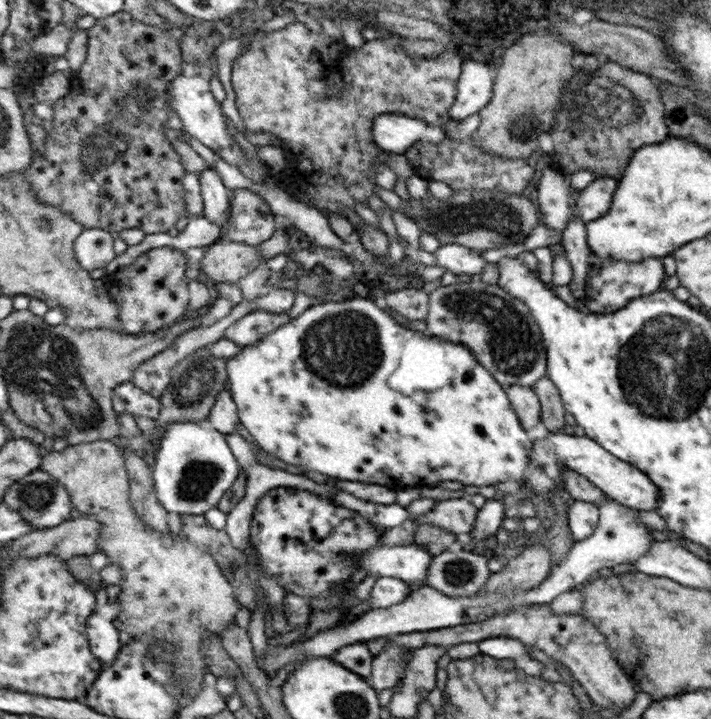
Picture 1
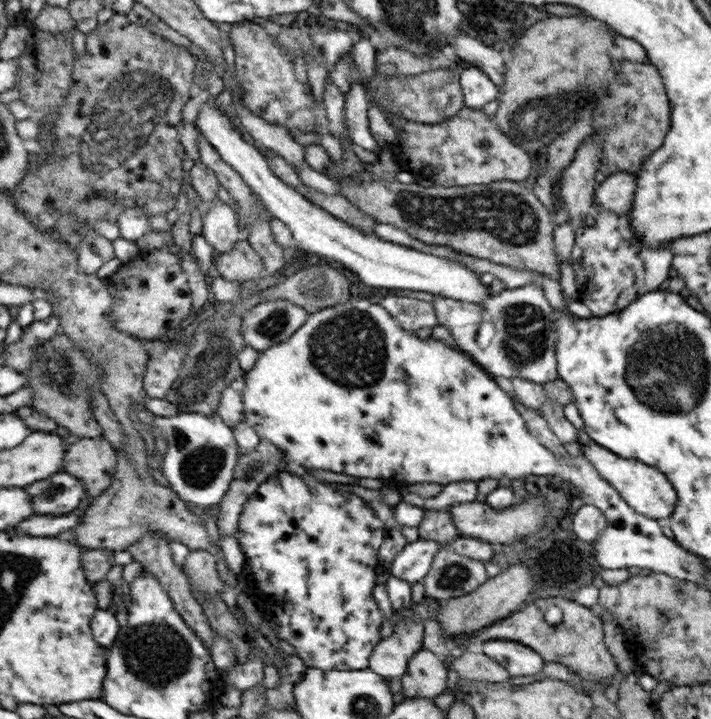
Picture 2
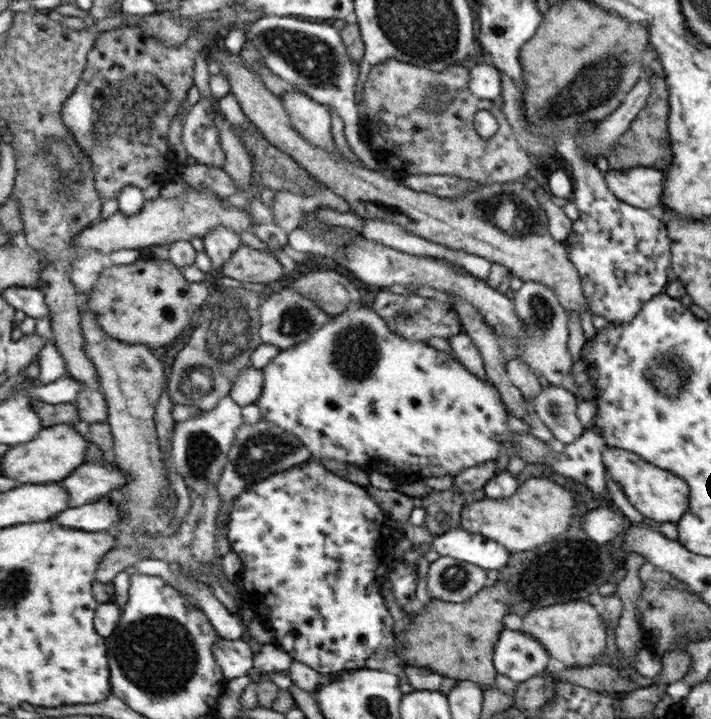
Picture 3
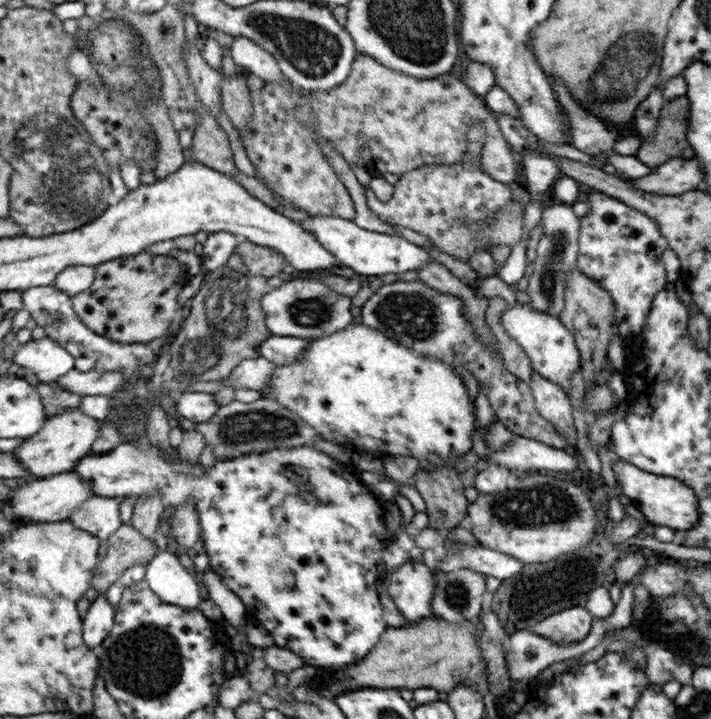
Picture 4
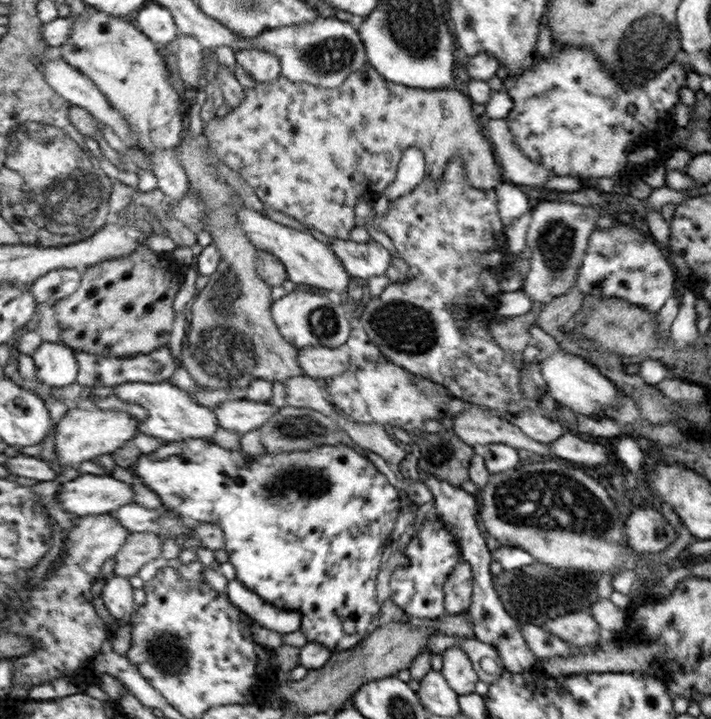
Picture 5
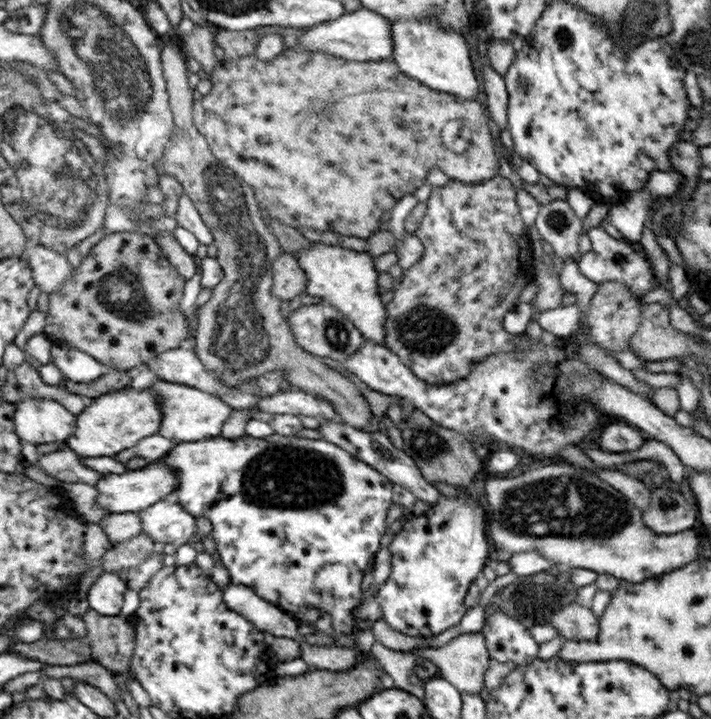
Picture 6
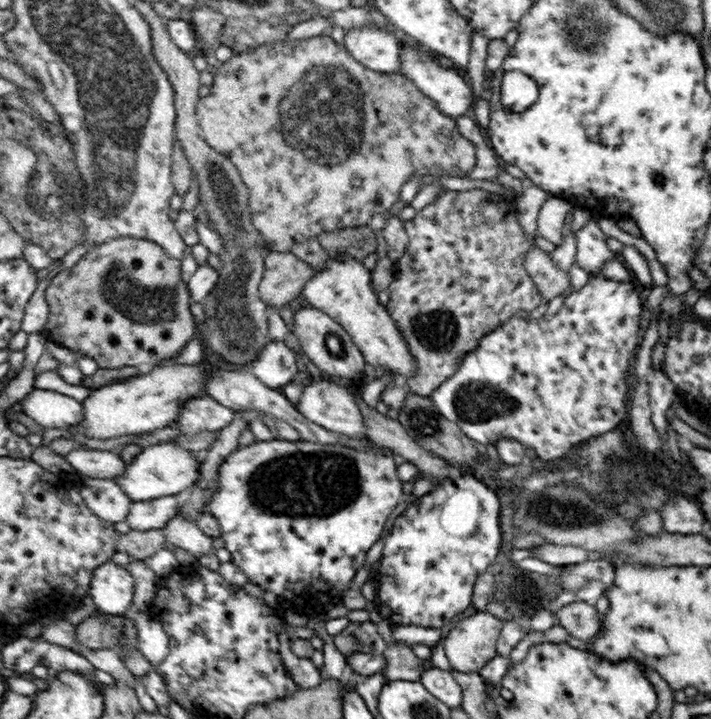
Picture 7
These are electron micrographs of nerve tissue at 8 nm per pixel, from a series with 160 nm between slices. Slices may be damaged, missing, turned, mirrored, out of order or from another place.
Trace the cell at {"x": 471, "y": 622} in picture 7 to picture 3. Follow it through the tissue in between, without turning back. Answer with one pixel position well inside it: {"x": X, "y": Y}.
{"x": 465, "y": 700}

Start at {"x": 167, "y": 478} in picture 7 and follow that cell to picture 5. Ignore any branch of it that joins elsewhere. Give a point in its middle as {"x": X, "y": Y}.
{"x": 93, "y": 495}

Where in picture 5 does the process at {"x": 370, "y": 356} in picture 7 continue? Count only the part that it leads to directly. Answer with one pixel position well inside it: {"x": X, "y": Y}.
{"x": 308, "y": 260}

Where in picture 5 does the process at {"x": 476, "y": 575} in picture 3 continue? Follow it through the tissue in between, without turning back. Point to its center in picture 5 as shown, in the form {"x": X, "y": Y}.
{"x": 458, "y": 587}

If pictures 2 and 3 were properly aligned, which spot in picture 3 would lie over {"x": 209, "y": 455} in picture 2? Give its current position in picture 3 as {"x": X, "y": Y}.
{"x": 209, "y": 455}

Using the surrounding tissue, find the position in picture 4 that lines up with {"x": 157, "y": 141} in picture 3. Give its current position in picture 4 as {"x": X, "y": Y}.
{"x": 157, "y": 133}

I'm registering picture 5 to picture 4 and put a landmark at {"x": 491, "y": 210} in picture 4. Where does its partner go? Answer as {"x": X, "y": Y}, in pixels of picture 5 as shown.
{"x": 477, "y": 223}

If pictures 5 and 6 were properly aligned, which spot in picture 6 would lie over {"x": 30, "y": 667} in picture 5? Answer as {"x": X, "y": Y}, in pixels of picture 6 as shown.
{"x": 17, "y": 673}

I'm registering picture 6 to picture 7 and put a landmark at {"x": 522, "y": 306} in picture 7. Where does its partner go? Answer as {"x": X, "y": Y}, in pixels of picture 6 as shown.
{"x": 530, "y": 309}

